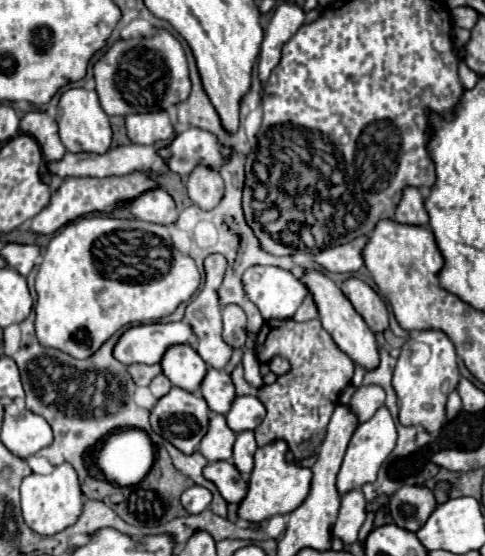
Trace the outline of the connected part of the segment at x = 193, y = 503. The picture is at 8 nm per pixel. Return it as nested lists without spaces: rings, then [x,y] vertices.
[[[192,486],[182,494],[182,506],[190,514],[200,514],[210,506],[210,502],[212,502],[212,492],[204,486]]]

